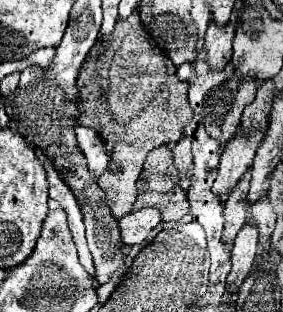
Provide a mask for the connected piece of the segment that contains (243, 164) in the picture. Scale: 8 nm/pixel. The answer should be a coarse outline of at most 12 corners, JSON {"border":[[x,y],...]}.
{"border":[[239,131],[221,155],[215,195],[225,199],[251,167],[263,133]]}

